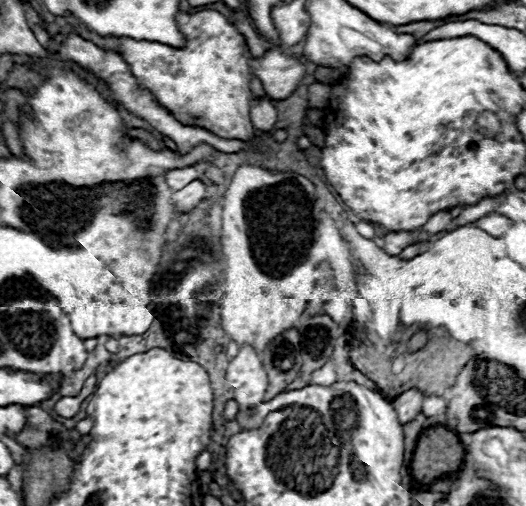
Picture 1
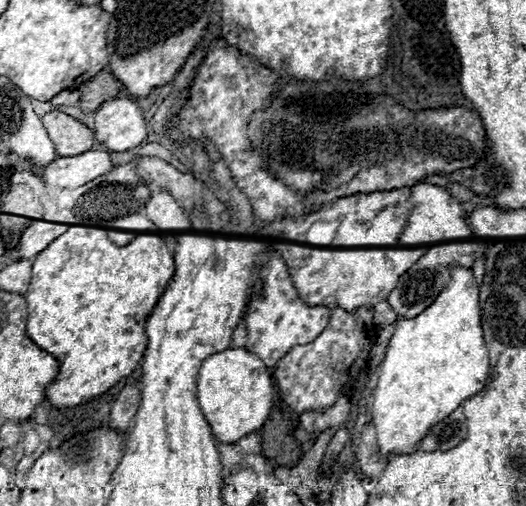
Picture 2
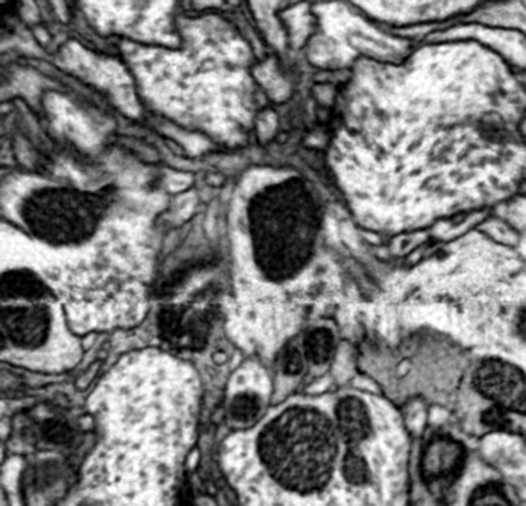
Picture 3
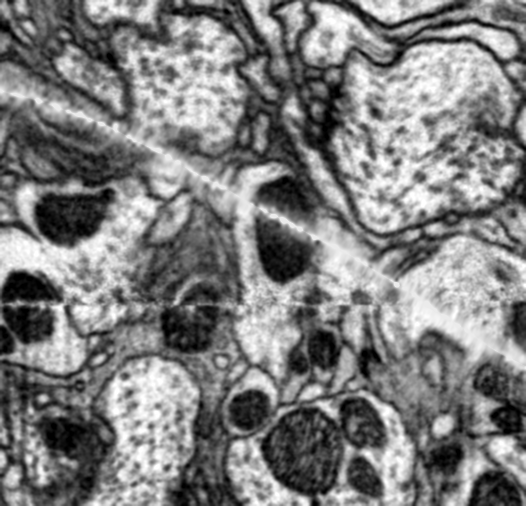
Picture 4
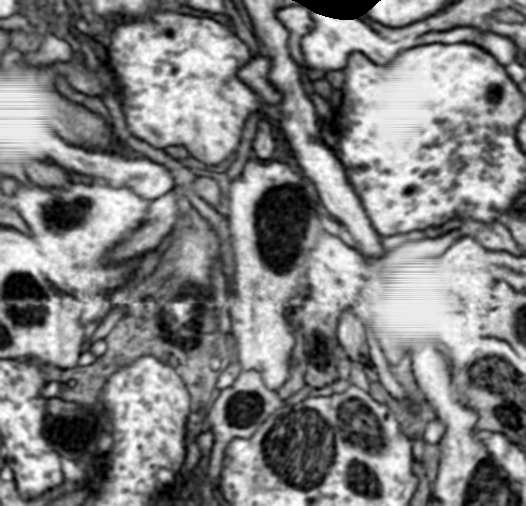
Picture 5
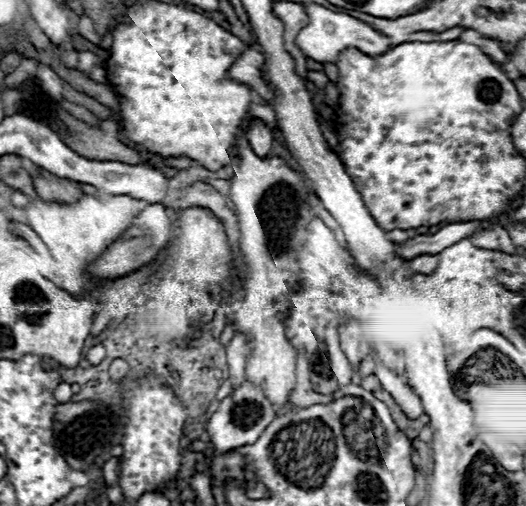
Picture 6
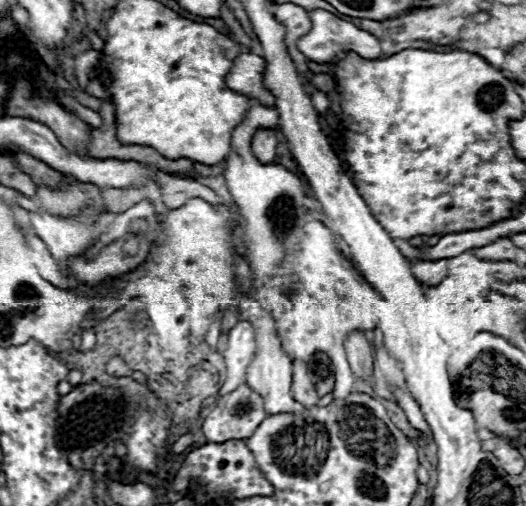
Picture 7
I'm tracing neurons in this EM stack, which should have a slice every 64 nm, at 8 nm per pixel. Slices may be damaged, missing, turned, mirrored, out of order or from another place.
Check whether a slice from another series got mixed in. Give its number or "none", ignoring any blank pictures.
2

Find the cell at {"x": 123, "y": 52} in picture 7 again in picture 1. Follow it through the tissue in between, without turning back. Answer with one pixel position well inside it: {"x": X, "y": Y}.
{"x": 207, "y": 85}

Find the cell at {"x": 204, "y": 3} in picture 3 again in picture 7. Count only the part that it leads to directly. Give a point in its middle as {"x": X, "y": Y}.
{"x": 202, "y": 0}

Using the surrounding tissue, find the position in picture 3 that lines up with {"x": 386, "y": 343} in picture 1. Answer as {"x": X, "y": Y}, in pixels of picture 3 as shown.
{"x": 391, "y": 347}

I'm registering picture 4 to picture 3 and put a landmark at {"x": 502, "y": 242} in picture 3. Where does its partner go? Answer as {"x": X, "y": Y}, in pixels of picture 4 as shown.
{"x": 497, "y": 240}

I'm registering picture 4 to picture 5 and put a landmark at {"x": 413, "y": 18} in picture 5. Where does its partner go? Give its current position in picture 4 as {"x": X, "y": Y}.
{"x": 408, "y": 16}

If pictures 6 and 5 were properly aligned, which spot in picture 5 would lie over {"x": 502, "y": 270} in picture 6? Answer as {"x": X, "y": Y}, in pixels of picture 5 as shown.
{"x": 505, "y": 275}

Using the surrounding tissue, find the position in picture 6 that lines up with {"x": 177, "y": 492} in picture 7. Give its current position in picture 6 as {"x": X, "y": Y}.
{"x": 180, "y": 497}

